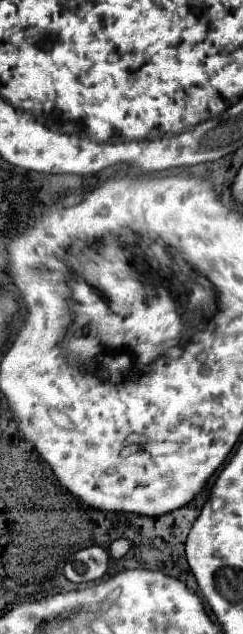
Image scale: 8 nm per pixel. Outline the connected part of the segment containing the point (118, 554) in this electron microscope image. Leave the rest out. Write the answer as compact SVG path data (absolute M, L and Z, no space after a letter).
M117 539L117 541L113 541L111 545L109 545L109 555L113 557L113 559L121 559L127 551L129 551L129 547L131 547L131 543L127 541L127 539Z

